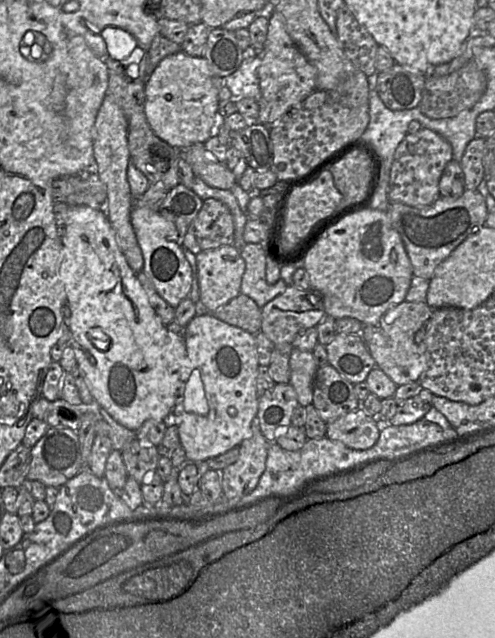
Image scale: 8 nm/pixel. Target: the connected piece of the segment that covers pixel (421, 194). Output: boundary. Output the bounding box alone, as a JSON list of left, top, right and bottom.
[388,128,452,207]

